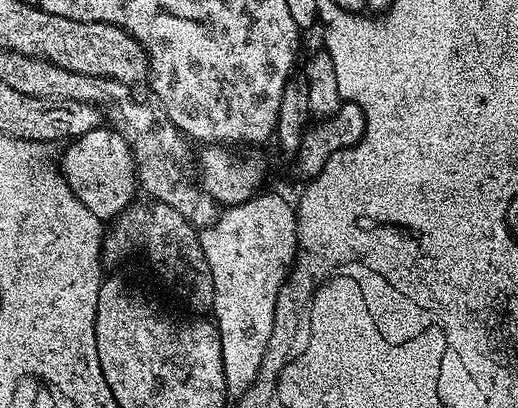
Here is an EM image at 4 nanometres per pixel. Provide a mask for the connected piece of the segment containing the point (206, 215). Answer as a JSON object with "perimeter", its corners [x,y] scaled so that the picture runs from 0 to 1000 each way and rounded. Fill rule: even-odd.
{"perimeter":[[[247,265],[247,294],[255,294],[255,304],[247,304],[247,314],[255,314],[255,336],[245,346],[263,392],[268,458],[301,471],[299,488],[307,498],[336,505],[336,515],[344,515],[344,525],[382,564],[411,547],[421,527],[421,502],[388,458],[365,336],[340,314],[336,299],[324,304],[324,284],[309,284],[309,275],[301,275],[301,324],[286,324],[286,304],[278,304],[270,284],[255,284],[255,265]]]}

